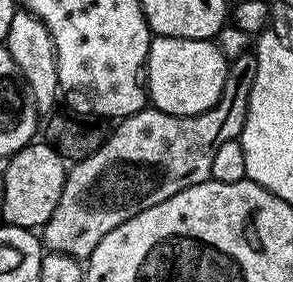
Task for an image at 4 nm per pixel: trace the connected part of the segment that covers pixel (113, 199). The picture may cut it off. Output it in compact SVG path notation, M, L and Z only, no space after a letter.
M256 52L235 58L229 66L229 78L223 96L215 107L190 117L172 117L163 111L146 107L116 122L117 130L105 138L103 147L87 159L76 162L66 172L63 195L55 215L43 227L46 250L88 259L99 247L99 239L119 223L127 223L137 213L163 199L171 199L188 185L198 185L211 178L215 151L223 143L240 138L245 125L251 87L255 83Z

